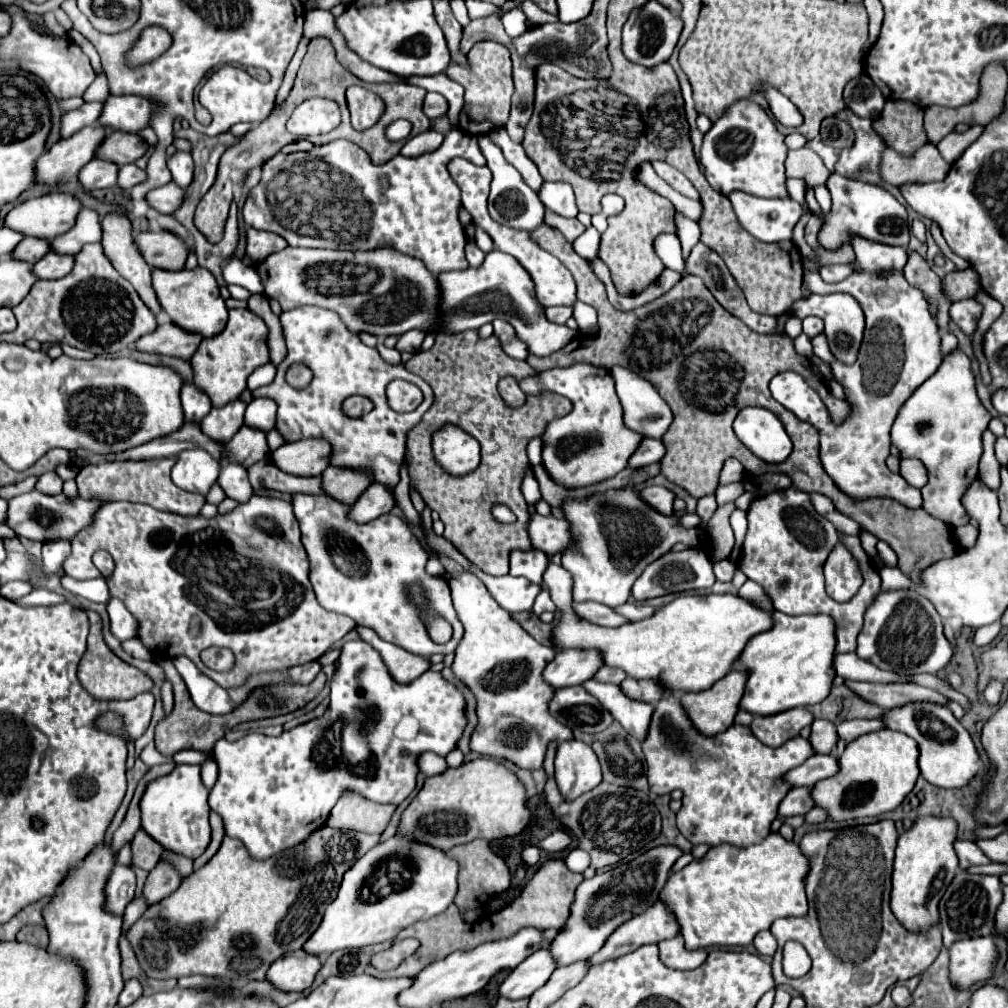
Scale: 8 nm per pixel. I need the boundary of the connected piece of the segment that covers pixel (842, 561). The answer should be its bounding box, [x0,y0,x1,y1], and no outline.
[825,543,861,601]

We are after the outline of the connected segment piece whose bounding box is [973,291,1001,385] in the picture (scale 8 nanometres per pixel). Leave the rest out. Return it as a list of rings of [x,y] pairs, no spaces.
[[[979,291],[979,293],[975,295],[975,299],[983,305],[983,313],[981,313],[979,325],[977,325],[975,333],[973,333],[973,353],[975,353],[977,361],[979,361],[979,369],[981,369],[983,383],[989,385],[989,383],[991,383],[991,375],[989,375],[989,371],[987,371],[987,363],[985,363],[985,355],[983,355],[983,351],[981,351],[981,343],[983,343],[985,331],[987,331],[987,329],[991,327],[991,323],[999,317],[999,313],[1001,313],[1001,303],[995,301],[991,295],[987,295],[985,291]]]

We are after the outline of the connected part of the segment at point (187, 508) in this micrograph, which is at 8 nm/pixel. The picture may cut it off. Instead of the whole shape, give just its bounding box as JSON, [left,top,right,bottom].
[105,457,205,517]

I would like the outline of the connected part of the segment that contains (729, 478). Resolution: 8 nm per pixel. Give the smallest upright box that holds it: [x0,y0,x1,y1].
[719,459,743,483]

